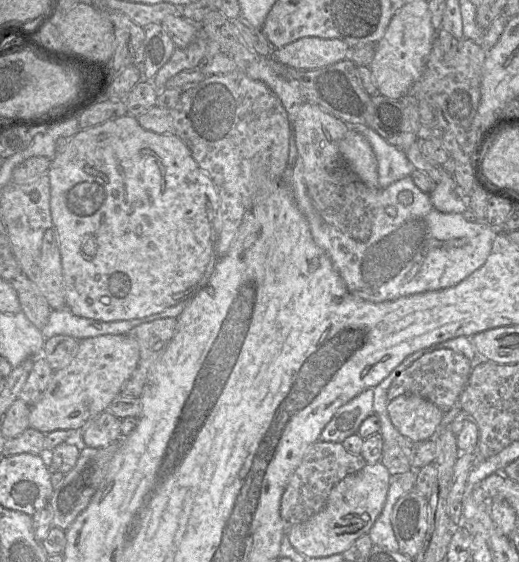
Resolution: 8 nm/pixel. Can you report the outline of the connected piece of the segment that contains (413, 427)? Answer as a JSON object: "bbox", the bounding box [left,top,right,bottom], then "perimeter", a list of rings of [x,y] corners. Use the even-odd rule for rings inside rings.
{"bbox":[387,394,444,443],"perimeter":[[[414,394],[389,401],[387,410],[396,429],[414,443],[430,439],[444,415],[435,404]]]}

